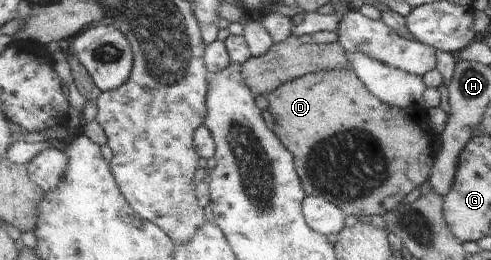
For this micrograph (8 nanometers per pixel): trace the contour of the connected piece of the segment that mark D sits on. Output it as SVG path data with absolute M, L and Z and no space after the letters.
M352 69L321 70L305 74L277 88L274 93L268 95L268 100L269 110L274 116L275 132L281 136L283 145L295 155L296 172L303 182L304 190L308 195L321 196L332 204L336 204L347 215L356 214L362 216L363 219L369 219L372 215L387 215L389 212L394 212L410 194L417 193L419 186L431 177L435 166L436 134L433 131L430 132L428 128L422 128L420 120L415 116L415 110L390 106L374 96Z

